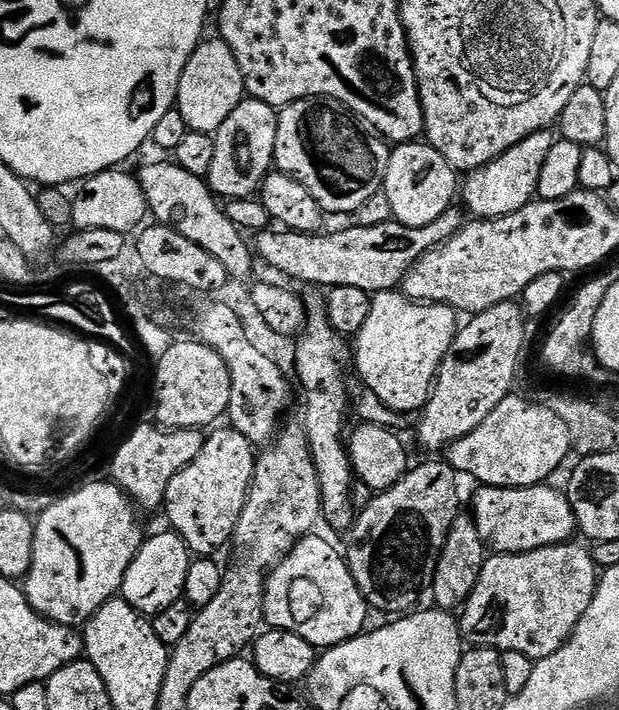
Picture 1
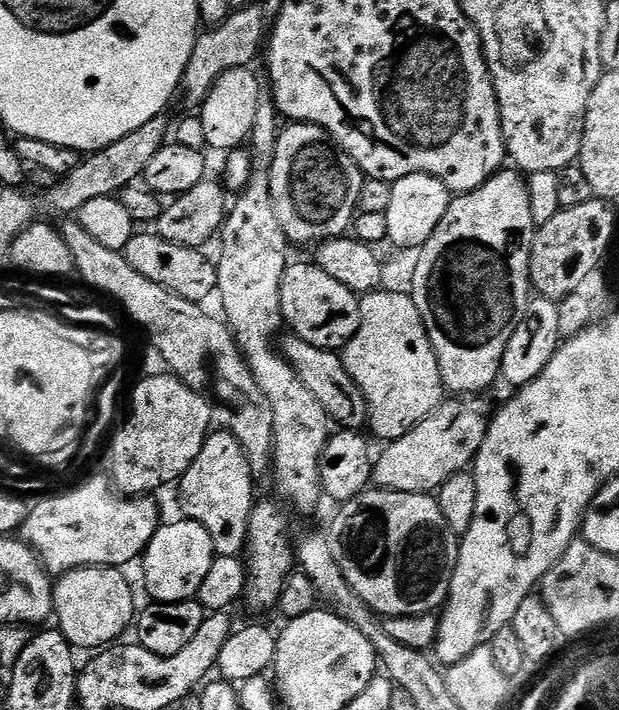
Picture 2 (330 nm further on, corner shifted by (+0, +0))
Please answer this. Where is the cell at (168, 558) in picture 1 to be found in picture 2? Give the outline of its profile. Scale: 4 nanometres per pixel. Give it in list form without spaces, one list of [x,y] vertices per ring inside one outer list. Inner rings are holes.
[[[179,518],[173,524],[161,523],[154,538],[142,553],[144,560],[144,584],[155,602],[182,602],[193,599],[199,593],[202,578],[210,570],[216,556],[214,542],[206,534],[206,526],[187,518]]]

